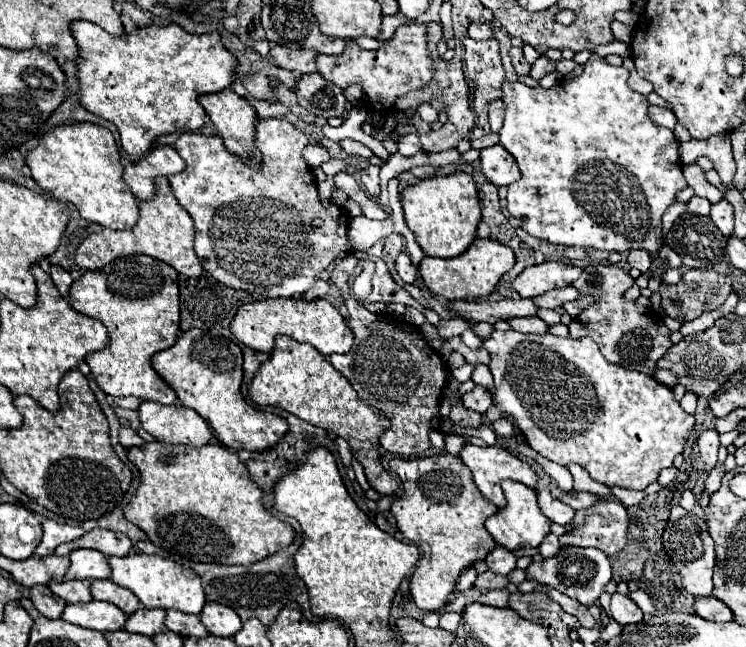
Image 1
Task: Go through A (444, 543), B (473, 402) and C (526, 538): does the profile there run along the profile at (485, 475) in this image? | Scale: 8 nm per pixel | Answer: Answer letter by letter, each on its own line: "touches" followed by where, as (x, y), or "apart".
A: touches (474, 483)
B: apart
C: touches (513, 480)

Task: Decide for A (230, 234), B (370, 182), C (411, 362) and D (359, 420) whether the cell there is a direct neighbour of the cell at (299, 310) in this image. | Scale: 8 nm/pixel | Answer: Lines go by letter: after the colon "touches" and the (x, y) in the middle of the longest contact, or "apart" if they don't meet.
A: touches (280, 297)
B: apart
C: touches (352, 342)
D: touches (298, 341)

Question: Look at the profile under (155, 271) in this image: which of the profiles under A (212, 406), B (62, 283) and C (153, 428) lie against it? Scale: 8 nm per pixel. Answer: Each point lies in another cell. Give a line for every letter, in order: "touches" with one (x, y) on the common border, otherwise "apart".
A: touches (160, 375)
B: touches (69, 289)
C: touches (159, 403)

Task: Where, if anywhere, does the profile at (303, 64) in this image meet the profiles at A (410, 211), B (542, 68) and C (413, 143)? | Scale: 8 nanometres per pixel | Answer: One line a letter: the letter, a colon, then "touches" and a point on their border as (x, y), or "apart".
A: apart
B: apart
C: apart

